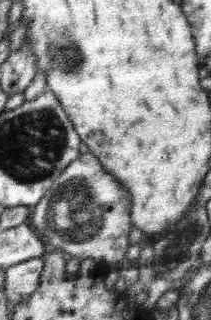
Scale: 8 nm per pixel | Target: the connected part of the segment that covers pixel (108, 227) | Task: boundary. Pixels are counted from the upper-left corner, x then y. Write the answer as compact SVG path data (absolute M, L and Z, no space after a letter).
M91 153L80 154L51 184L45 195L33 206L31 225L57 249L91 258L105 269L119 267L126 256L131 231L131 193L103 171L103 165Z

